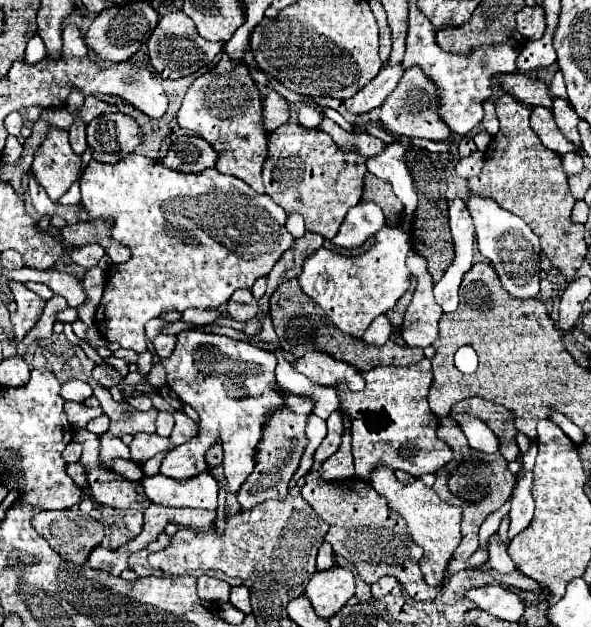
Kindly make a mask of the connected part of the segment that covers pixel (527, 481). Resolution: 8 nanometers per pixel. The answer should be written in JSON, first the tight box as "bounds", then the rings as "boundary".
{"bounds":[509,441,537,539],"boundary":[[[531,441],[531,447],[527,453],[521,455],[521,475],[515,481],[513,495],[511,495],[511,511],[509,511],[509,539],[513,539],[517,533],[521,533],[533,517],[533,465],[537,457],[537,443]]]}

